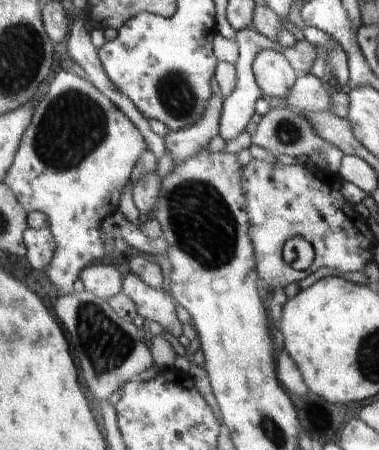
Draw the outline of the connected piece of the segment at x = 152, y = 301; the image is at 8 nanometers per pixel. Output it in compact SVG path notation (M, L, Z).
M129 272L123 277L120 291L136 305L140 322L159 323L165 334L174 341L182 335L182 323L175 312L175 301L165 290L153 289Z

